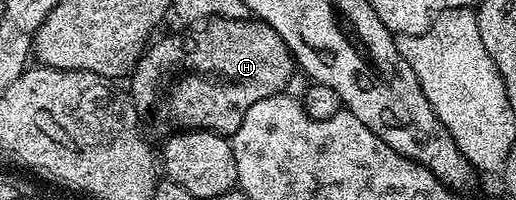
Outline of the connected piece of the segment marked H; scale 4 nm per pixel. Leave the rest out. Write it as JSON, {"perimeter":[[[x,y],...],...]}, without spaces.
{"perimeter":[[[209,18],[202,28],[193,28],[186,36],[165,36],[158,44],[150,43],[144,49],[143,55],[137,62],[137,67],[131,73],[133,79],[133,108],[136,119],[139,121],[142,129],[154,132],[161,138],[168,137],[170,134],[180,133],[182,130],[200,130],[203,132],[216,132],[220,134],[232,134],[243,122],[243,118],[247,114],[247,110],[251,110],[251,106],[255,106],[255,102],[259,102],[268,96],[278,95],[282,91],[281,88],[289,80],[289,75],[295,72],[295,61],[291,55],[290,48],[285,44],[283,38],[279,36],[277,31],[265,23],[264,20],[258,18],[242,18],[240,20],[230,20],[228,18]]]}

